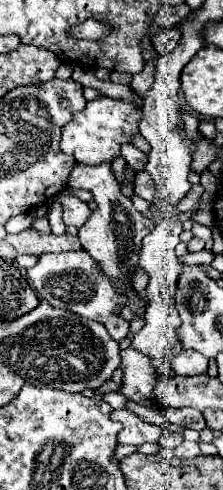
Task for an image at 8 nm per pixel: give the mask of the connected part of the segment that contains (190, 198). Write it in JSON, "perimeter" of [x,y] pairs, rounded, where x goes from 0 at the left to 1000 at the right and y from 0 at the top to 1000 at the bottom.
{"perimeter":[[[879,380],[870,388],[852,388],[852,392],[807,408],[807,416],[798,416],[798,433],[807,433],[807,437],[816,437],[816,433],[852,433],[852,429],[888,416],[906,392],[915,392],[906,380]]]}

